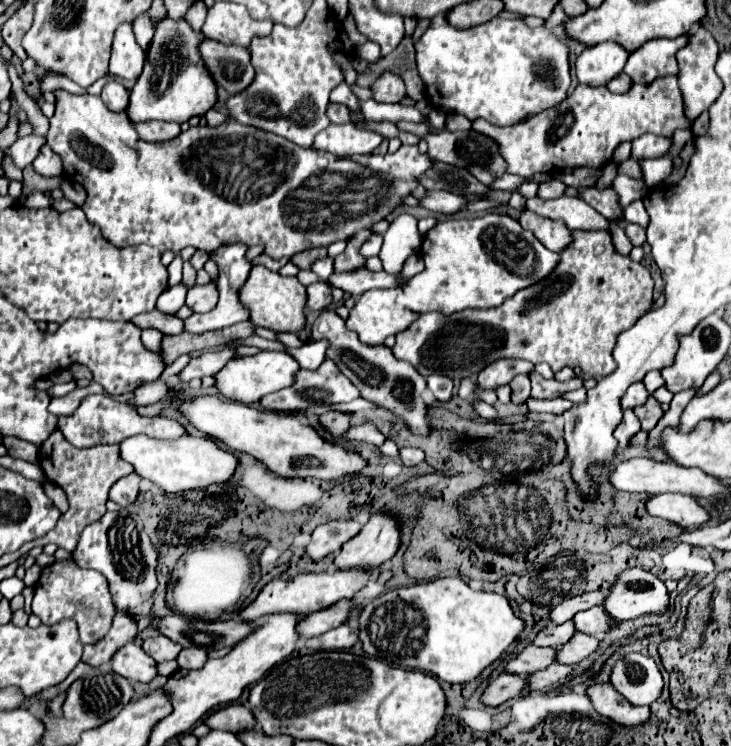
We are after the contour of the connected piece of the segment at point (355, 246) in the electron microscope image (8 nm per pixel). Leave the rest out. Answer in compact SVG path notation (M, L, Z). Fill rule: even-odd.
M362 230L348 240L346 250L334 260L334 272L352 272L366 266L366 258L360 254L360 246L372 236L370 230Z

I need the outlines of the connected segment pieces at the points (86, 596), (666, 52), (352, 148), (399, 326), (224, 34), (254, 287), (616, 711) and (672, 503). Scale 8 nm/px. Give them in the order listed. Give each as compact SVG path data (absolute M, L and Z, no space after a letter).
M74 560L54 562L42 570L40 580L34 586L32 612L42 620L42 624L56 624L64 618L76 620L82 644L94 644L112 626L116 616L116 604L112 604L112 594L108 592L108 582L96 570L84 570Z
M686 36L648 40L628 56L624 72L632 78L632 82L642 82L642 84L648 84L658 76L676 74L678 64L674 54L684 44Z
M350 122L350 124L330 124L316 136L314 148L330 152L334 156L354 156L354 154L372 154L380 142L382 142L380 134L368 132Z
M400 288L364 292L350 310L346 326L366 344L382 344L388 336L404 332L404 328L408 328L418 314L400 306L400 294Z
M216 2L208 10L208 18L202 26L202 32L210 40L218 40L222 44L238 44L248 48L252 38L268 36L272 30L272 22L252 20L248 10L242 4L232 2Z
M254 266L240 290L240 302L250 310L250 320L256 326L294 334L298 334L306 326L306 292L298 278L286 278L264 266Z
M592 684L588 688L588 696L596 706L596 712L610 718L622 726L642 726L650 720L648 706L634 706L624 696L620 696L612 684Z
M658 494L646 502L646 508L652 516L664 518L684 530L692 530L710 520L708 512L686 494Z

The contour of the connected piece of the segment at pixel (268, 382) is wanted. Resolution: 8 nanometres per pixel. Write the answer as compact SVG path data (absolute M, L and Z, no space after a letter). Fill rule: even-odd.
M258 352L254 356L232 358L214 378L216 378L216 388L222 398L240 402L240 404L256 404L262 396L290 386L292 376L298 370L300 370L300 364L284 352Z

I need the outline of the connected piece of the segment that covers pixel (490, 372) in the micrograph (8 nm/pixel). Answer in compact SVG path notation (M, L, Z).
M496 360L478 374L478 388L496 390L502 384L508 384L514 376L528 374L532 370L534 370L534 366L526 360Z

